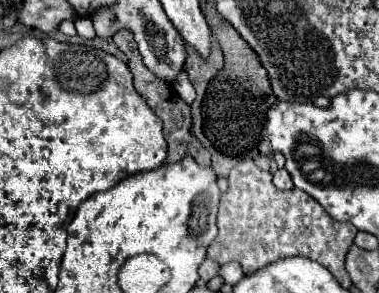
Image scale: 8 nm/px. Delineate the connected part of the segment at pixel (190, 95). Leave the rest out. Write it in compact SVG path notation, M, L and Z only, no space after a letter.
M179 71L179 75L175 77L175 81L173 81L171 87L183 97L185 103L189 103L189 105L193 103L193 99L195 99L195 89L193 89L191 81L187 79L187 73L185 73L185 71Z

